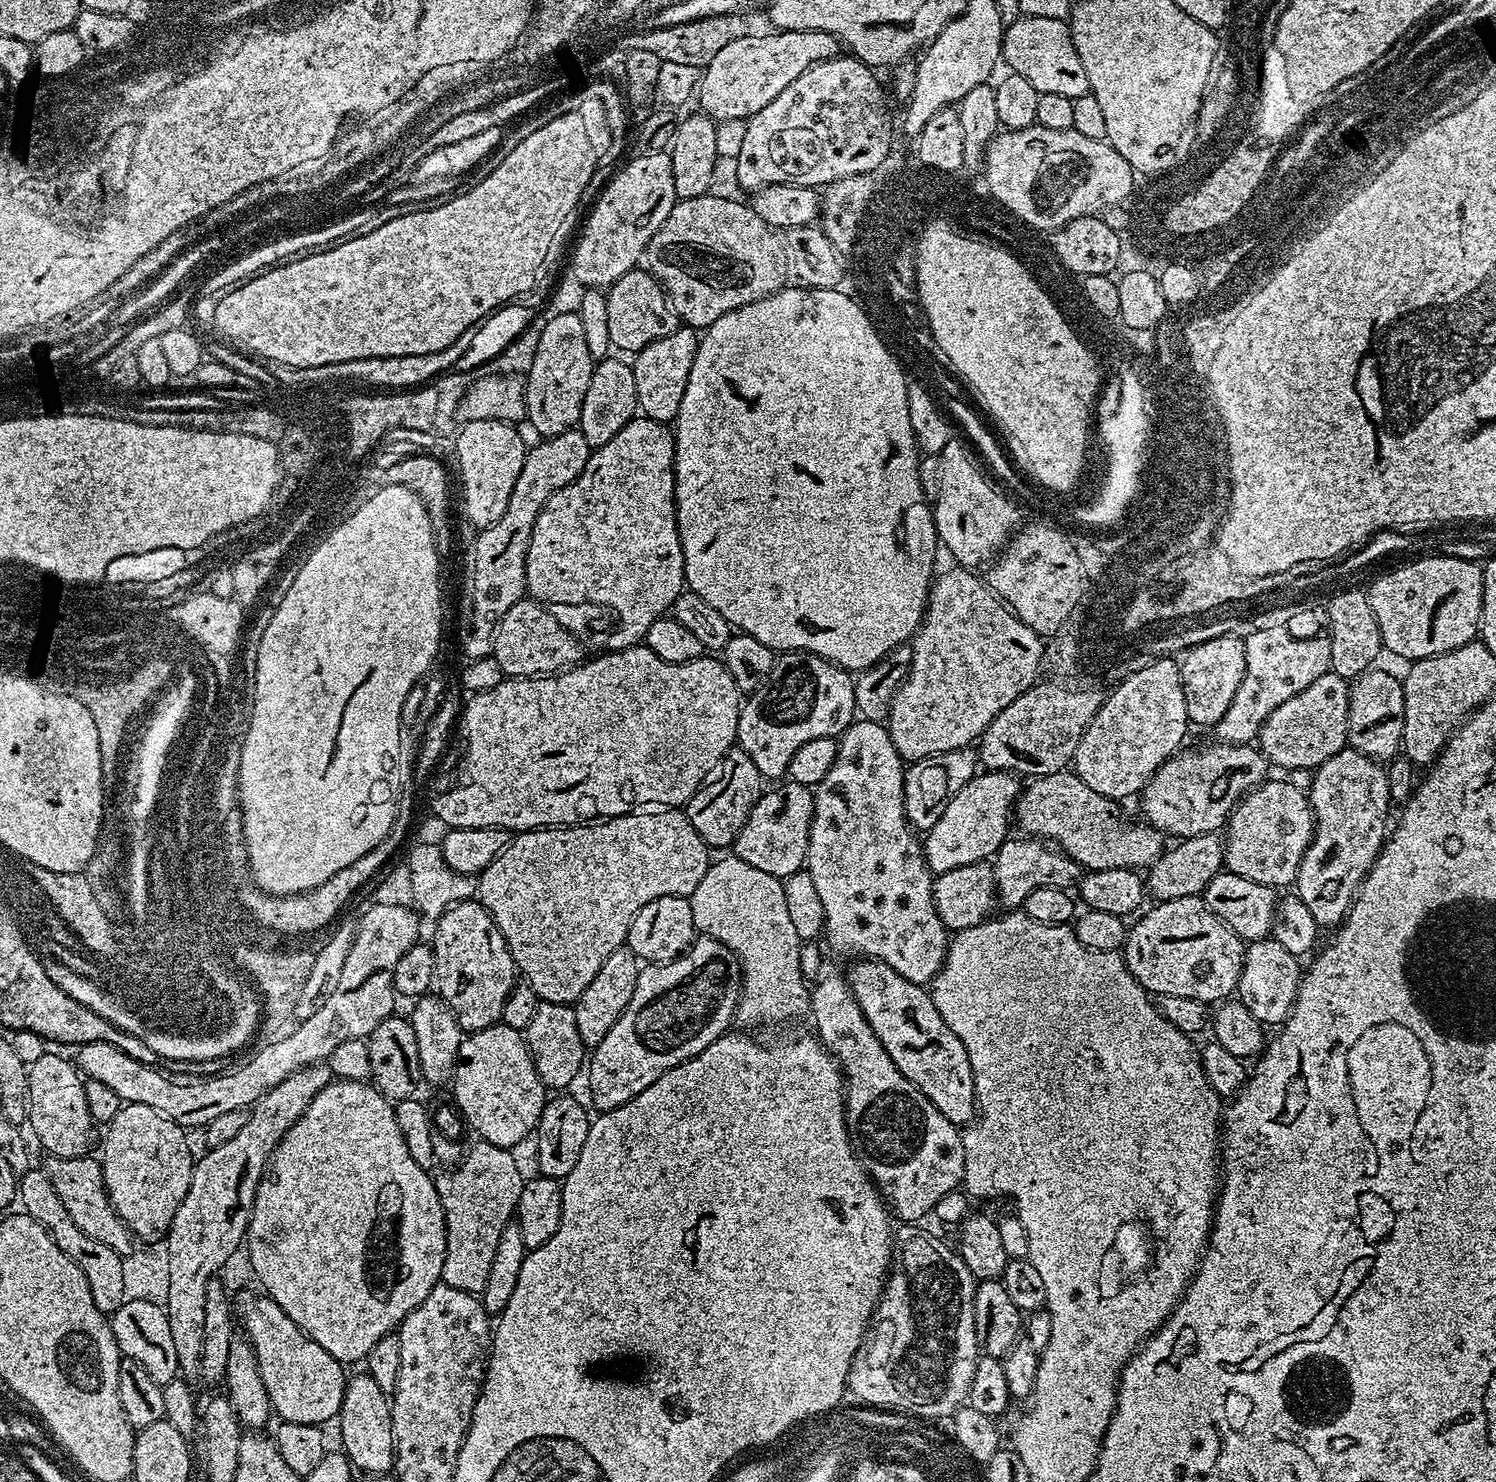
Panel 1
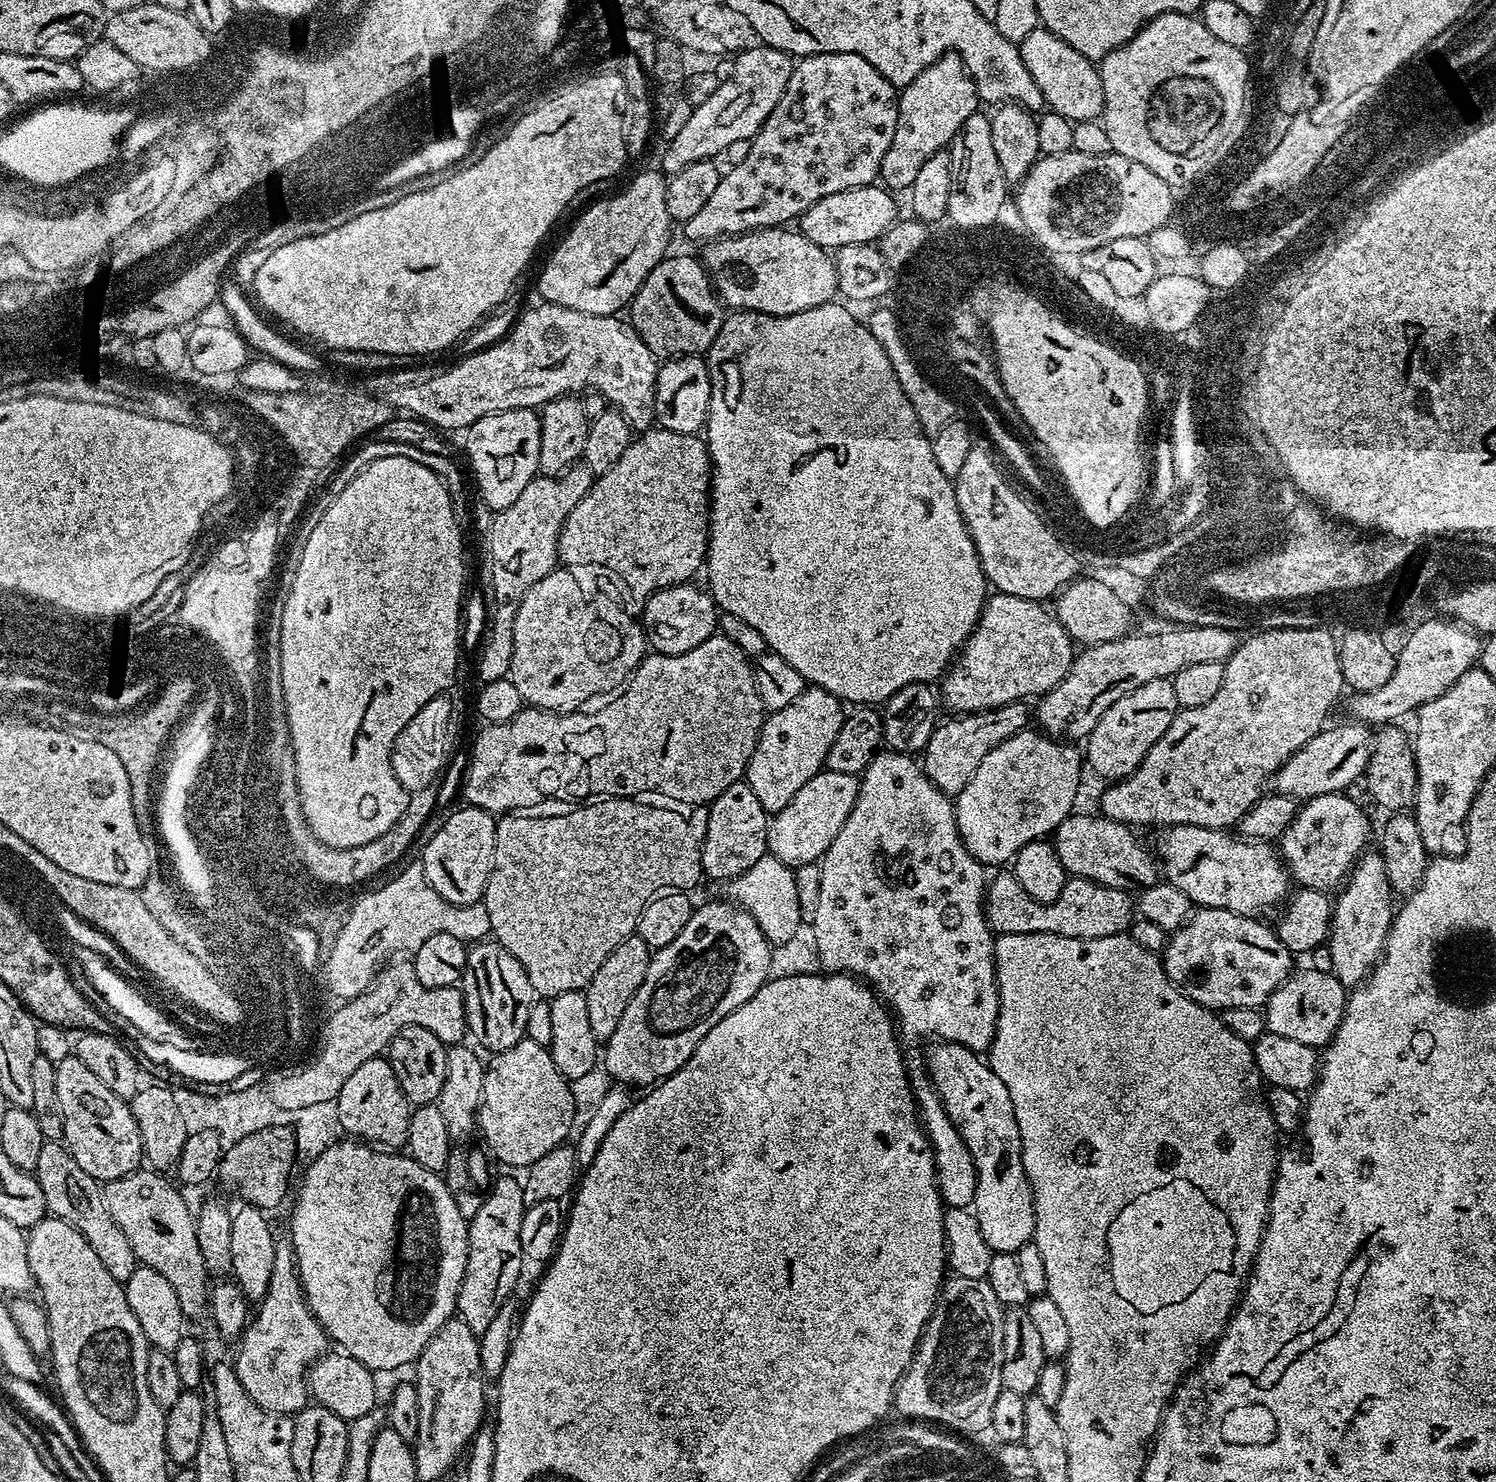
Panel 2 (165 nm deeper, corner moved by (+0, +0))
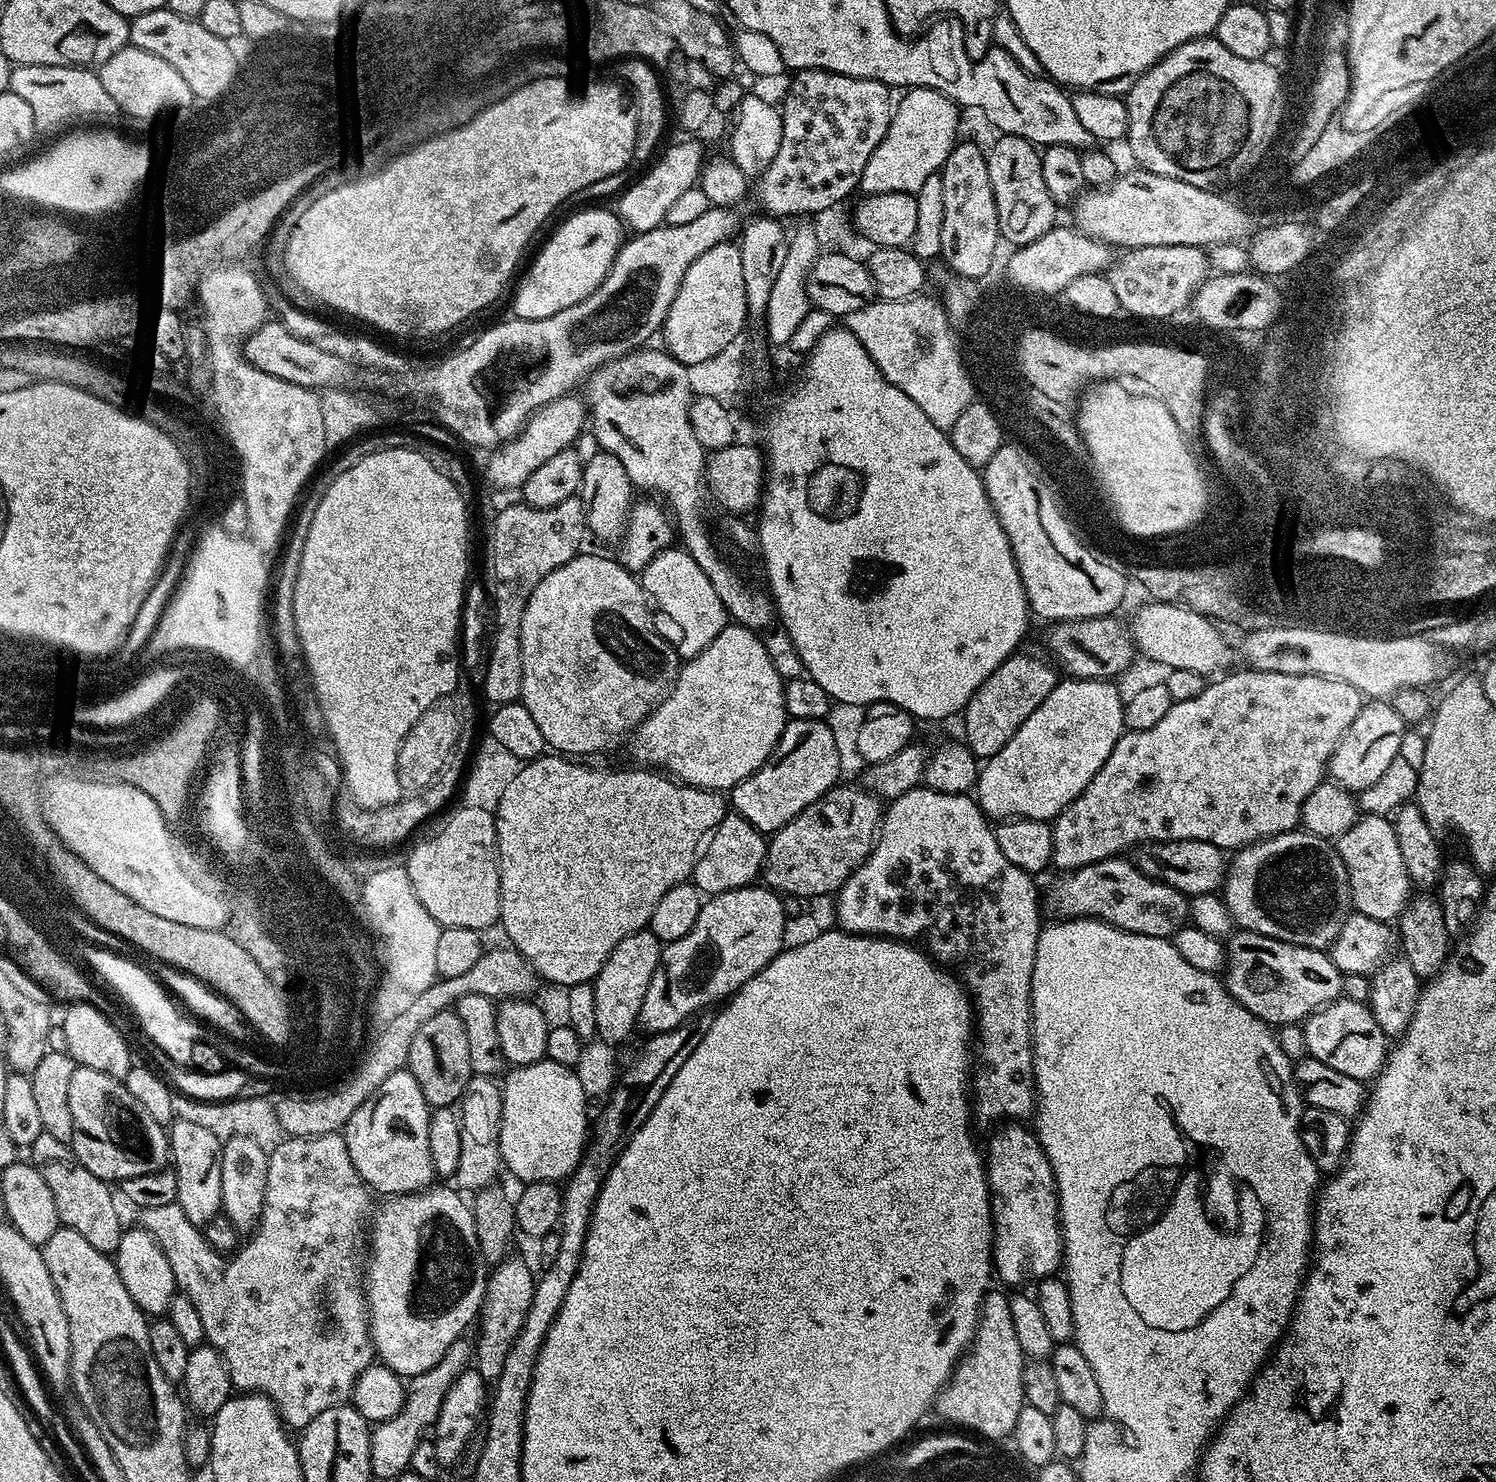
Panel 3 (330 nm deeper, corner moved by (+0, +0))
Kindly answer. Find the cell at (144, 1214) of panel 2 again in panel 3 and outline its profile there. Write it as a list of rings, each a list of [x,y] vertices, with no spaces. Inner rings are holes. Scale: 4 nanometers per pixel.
[[[331,1132],[325,1136],[297,1136],[281,1141],[276,1149],[271,1149],[268,1158],[268,1197],[260,1223],[234,1254],[214,1250],[210,1242],[206,1242],[203,1231],[194,1222],[190,1222],[186,1214],[182,1214],[182,1206],[177,1203],[143,1209],[139,1213],[139,1223],[154,1237],[158,1246],[162,1246],[162,1252],[166,1254],[174,1270],[177,1289],[186,1298],[190,1298],[190,1302],[194,1302],[198,1315],[202,1317],[205,1341],[220,1352],[221,1358],[232,1373],[233,1389],[244,1394],[267,1396],[276,1405],[281,1420],[289,1429],[303,1430],[310,1422],[314,1422],[314,1418],[318,1418],[318,1414],[322,1414],[322,1410],[330,1410],[336,1404],[345,1403],[351,1397],[352,1387],[356,1385],[362,1370],[366,1370],[374,1362],[372,1332],[368,1329],[368,1298],[364,1294],[366,1229],[374,1212],[374,1196],[358,1174],[358,1170],[354,1170],[354,1162],[350,1162],[350,1150],[346,1150],[346,1142],[340,1132]]]

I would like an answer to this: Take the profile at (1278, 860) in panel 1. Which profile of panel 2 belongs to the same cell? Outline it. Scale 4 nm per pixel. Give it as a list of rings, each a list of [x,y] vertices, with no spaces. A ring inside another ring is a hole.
[[[1344,792],[1318,794],[1297,807],[1296,816],[1278,841],[1280,859],[1300,888],[1335,889],[1343,885],[1368,840],[1368,816]]]

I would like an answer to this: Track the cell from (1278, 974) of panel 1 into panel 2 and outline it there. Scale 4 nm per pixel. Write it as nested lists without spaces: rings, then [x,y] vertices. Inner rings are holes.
[[[1305,966],[1301,972],[1300,969],[1293,971],[1292,975],[1287,976],[1280,983],[1278,990],[1274,990],[1274,994],[1270,994],[1267,1004],[1262,1009],[1264,1023],[1269,1032],[1282,1034],[1282,1038],[1294,1038],[1294,1042],[1306,1042],[1306,1046],[1320,1050],[1332,1041],[1333,1034],[1342,1022],[1345,999],[1344,983],[1337,976],[1333,976],[1331,972],[1320,972],[1314,967]]]

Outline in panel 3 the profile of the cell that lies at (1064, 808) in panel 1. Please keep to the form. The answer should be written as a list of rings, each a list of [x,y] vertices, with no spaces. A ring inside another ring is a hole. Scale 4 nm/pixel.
[[[1293,830],[1247,844],[1233,856],[1236,857],[1228,860],[1228,871],[1224,874],[1222,895],[1233,921],[1243,931],[1257,932],[1307,948],[1331,949],[1352,908],[1350,882],[1333,841],[1323,840],[1313,832]]]

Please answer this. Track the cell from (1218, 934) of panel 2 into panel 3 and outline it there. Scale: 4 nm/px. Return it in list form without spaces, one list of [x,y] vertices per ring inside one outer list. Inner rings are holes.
[[[1243,930],[1233,931],[1227,937],[1222,983],[1240,1005],[1269,1026],[1307,1020],[1319,1008],[1341,999],[1343,981],[1327,951]]]

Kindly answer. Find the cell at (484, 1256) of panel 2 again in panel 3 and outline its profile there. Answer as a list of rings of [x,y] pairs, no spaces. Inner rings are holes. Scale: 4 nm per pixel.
[[[505,1258],[491,1269],[486,1294],[484,1295],[484,1305],[480,1307],[478,1317],[478,1328],[480,1324],[480,1341],[477,1339],[474,1344],[474,1367],[476,1373],[484,1379],[485,1382],[494,1382],[500,1374],[506,1363],[506,1356],[510,1354],[510,1346],[514,1346],[514,1338],[518,1338],[518,1330],[522,1330],[522,1322],[526,1322],[526,1312],[530,1310],[530,1302],[534,1298],[537,1277],[532,1276],[528,1269],[528,1264],[524,1260],[512,1260]]]

